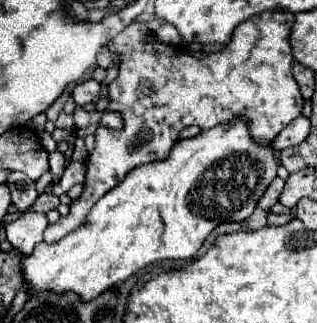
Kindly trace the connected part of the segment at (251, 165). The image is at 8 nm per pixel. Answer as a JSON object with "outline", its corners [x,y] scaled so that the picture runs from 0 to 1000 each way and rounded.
{"outline":[[[738,362],[738,375],[726,368],[707,393],[694,381],[669,399],[631,406],[618,424],[555,437],[524,492],[416,523],[379,573],[347,585],[347,598],[297,635],[290,659],[271,672],[271,690],[246,715],[208,728],[183,752],[151,759],[132,746],[107,765],[101,789],[69,808],[76,870],[88,876],[101,913],[139,895],[170,895],[177,907],[233,901],[259,926],[284,932],[334,895],[379,882],[473,814],[612,796],[688,697],[726,684],[757,690],[795,666],[820,610],[877,548],[877,511],[883,498],[871,492],[864,455],[852,443],[814,443],[789,418],[789,393],[763,362]]]}

